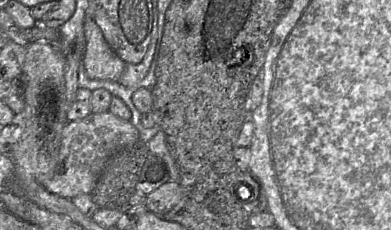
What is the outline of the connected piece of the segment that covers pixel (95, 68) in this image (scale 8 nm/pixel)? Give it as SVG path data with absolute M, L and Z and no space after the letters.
M86 16L83 30L85 49L82 66L87 76L91 79L119 81L125 63L111 49L92 17Z

